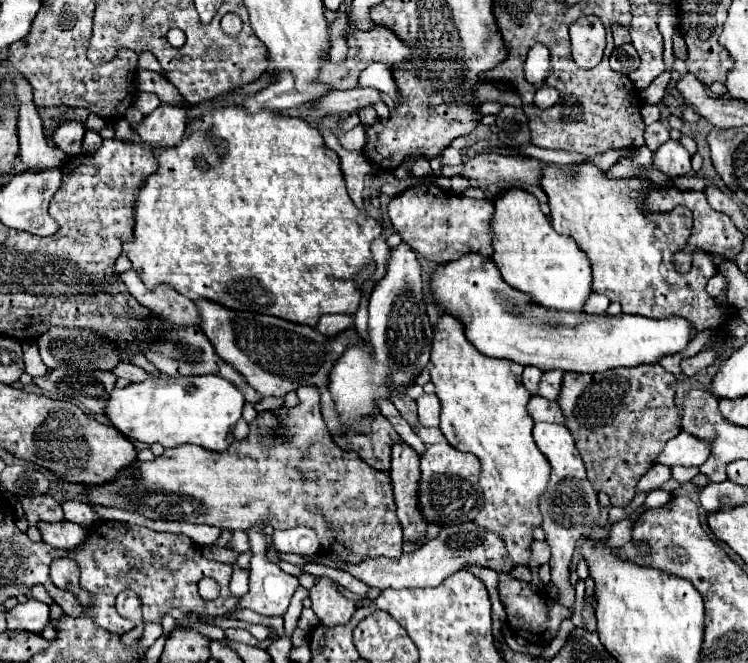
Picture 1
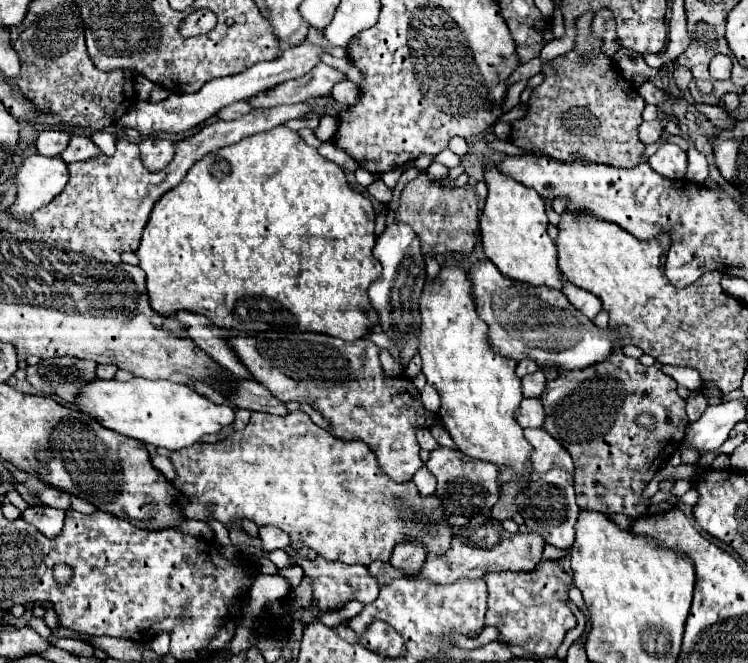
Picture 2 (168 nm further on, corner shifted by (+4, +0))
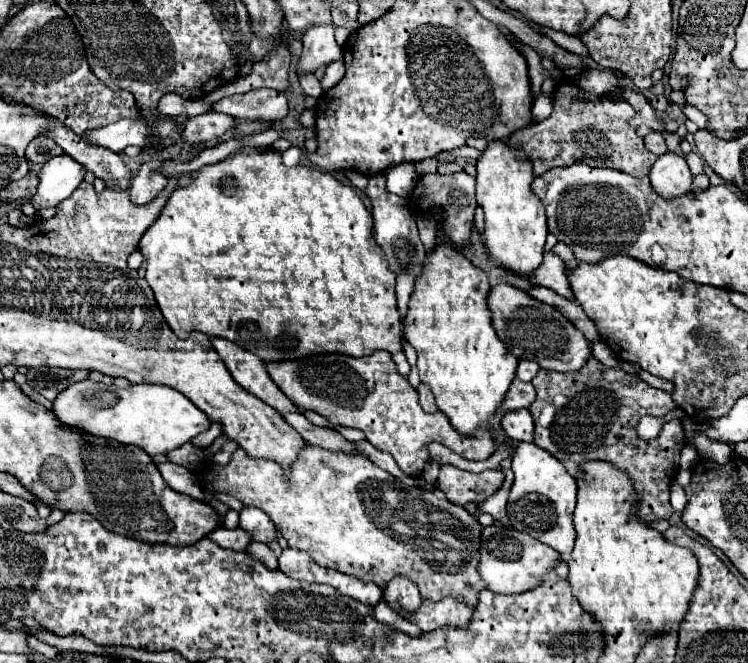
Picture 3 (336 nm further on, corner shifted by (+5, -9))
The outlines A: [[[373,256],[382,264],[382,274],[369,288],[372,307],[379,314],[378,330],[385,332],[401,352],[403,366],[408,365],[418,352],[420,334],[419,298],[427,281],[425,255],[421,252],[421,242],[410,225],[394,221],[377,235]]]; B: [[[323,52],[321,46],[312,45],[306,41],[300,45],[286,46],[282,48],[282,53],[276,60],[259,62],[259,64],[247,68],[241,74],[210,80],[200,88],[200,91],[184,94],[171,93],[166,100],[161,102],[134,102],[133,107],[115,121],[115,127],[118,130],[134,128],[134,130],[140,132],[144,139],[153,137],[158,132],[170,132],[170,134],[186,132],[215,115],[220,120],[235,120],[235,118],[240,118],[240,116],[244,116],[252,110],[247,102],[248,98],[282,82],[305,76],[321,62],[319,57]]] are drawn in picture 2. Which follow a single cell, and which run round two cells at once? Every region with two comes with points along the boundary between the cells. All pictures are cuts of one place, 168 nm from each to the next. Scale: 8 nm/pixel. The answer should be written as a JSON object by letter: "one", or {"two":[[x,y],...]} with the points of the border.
{"A":"one","B":{"two":[[246,101],[242,99],[228,103],[216,114]]}}

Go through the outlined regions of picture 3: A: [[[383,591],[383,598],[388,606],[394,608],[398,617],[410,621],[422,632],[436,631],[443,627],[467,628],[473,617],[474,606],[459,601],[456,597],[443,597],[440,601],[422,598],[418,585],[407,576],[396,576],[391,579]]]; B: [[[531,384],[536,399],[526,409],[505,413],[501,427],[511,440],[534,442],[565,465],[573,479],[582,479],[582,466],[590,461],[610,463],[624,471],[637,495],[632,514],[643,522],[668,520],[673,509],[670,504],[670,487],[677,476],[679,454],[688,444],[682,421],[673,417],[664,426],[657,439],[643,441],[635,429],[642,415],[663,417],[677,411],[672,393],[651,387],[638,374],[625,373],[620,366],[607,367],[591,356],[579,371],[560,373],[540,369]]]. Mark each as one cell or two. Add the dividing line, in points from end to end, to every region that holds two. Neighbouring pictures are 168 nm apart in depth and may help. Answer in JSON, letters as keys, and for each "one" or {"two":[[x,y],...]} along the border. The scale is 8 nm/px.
{"A":{"two":[[422,598],[420,604],[413,611],[405,610],[402,607],[394,608]]},"B":{"two":[[529,408],[528,410],[534,423],[534,441]]}}

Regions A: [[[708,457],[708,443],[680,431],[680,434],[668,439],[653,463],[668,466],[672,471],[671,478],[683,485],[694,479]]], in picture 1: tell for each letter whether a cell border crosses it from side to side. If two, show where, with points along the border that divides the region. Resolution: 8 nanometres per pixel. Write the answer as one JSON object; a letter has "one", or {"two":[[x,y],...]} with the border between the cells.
{"A":{"two":[[670,468],[673,465],[699,468]]}}

